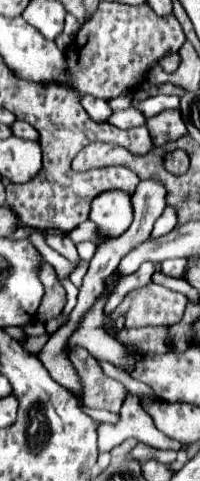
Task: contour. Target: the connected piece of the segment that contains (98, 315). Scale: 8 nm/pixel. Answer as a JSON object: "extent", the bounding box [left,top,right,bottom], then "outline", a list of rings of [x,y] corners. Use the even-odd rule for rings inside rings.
{"extent":[68,285,132,371],"outline":[[[108,285],[102,291],[102,295],[96,299],[96,303],[86,311],[86,315],[78,323],[76,331],[68,339],[68,349],[84,347],[92,355],[102,357],[102,359],[122,367],[124,371],[132,371],[132,359],[128,359],[128,355],[124,355],[122,343],[118,343],[104,331],[104,321],[106,321],[104,305],[112,291],[114,291],[114,285]]]}

